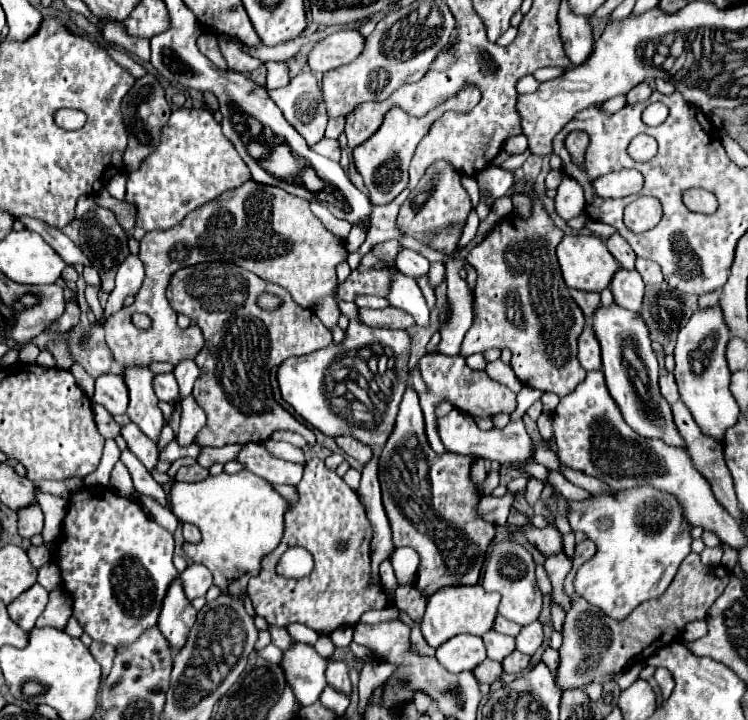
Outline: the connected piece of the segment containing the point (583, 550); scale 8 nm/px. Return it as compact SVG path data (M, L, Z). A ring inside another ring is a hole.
M591 539L577 543L573 569L565 579L565 591L571 597L573 605L565 617L563 645L559 649L561 661L559 661L559 671L557 671L557 683L561 689L583 689L587 683L591 683L595 679L601 683L609 683L611 675L623 673L629 665L639 663L637 659L643 655L645 649L651 649L653 643L655 643L655 651L657 651L659 647L677 641L683 635L683 629L687 623L707 617L707 609L715 603L715 599L725 591L725 587L729 583L727 567L719 565L713 571L711 567L705 567L701 563L697 553L691 553L687 557L687 561L683 561L683 565L679 567L679 573L675 575L671 589L667 589L667 593L663 593L663 597L645 601L625 621L615 621L615 619L607 617L595 605L585 601L583 597L579 597L573 587L573 579L575 579L579 565L589 561L595 553L597 553L597 545ZM565 665L569 665L569 669L571 669L569 679L563 679L563 675L567 677L567 673L563 673Z

